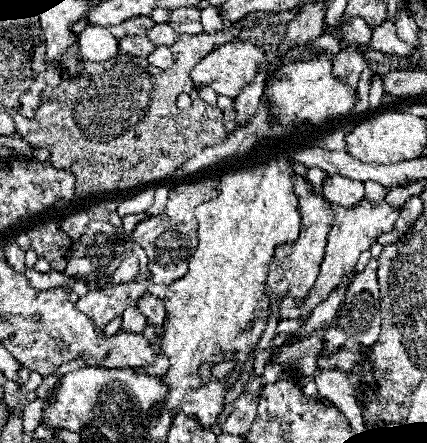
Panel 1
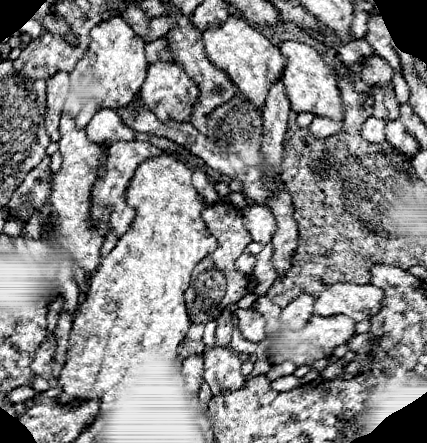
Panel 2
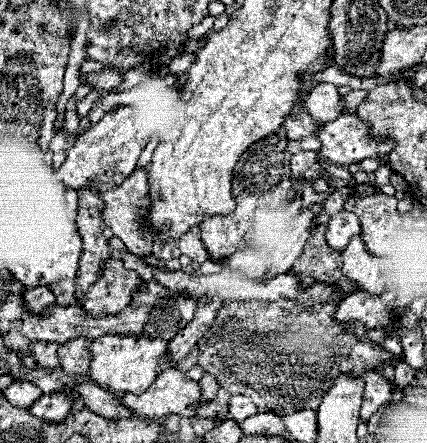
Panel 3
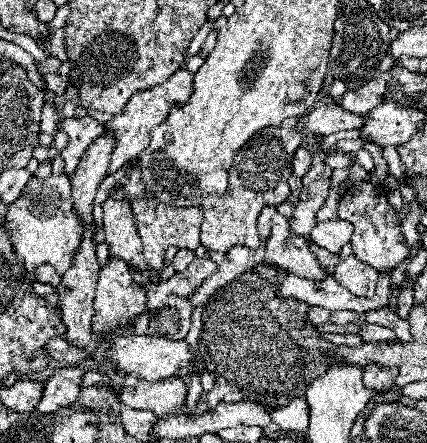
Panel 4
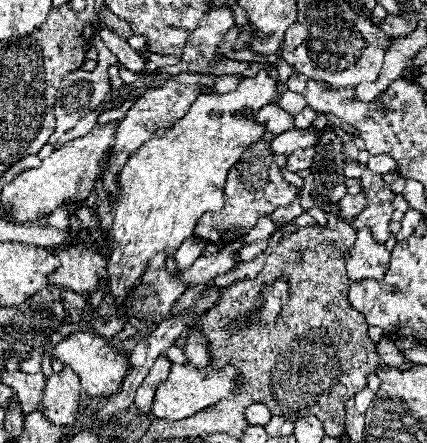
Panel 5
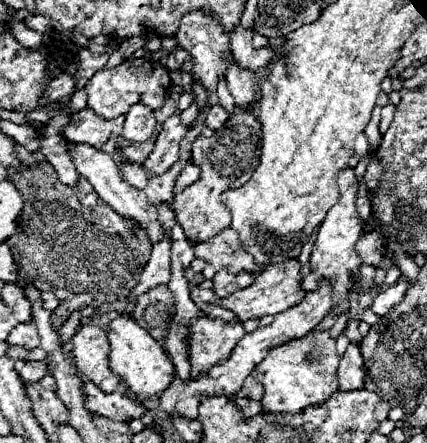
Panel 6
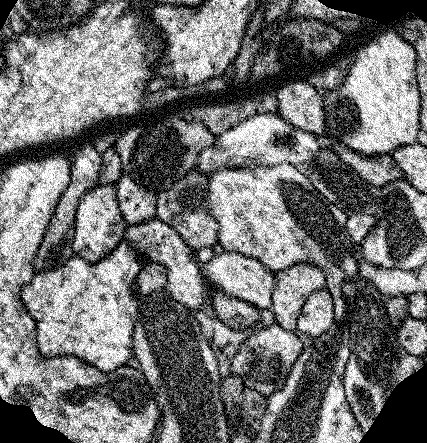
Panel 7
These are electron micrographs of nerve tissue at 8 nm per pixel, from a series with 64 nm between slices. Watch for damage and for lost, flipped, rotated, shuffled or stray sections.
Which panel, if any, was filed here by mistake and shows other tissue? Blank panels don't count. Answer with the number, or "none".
7

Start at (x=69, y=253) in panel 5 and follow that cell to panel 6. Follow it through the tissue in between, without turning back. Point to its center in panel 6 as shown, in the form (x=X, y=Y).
(x=209, y=341)

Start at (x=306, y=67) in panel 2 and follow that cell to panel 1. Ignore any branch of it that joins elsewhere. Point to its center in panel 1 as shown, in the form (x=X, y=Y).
(x=231, y=65)

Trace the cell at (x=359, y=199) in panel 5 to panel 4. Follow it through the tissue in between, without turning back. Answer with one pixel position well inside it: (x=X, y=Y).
(x=332, y=236)

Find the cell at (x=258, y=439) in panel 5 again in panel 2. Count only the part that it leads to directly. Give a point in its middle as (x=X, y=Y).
(x=386, y=106)

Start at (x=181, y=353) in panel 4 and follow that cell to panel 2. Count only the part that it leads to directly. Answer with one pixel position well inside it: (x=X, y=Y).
(x=252, y=62)

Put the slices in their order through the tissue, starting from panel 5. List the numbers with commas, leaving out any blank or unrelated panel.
5, 1, 2, 3, 6, 4

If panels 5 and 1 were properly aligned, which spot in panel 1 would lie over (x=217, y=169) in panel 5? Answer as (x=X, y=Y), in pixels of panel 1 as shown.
(x=211, y=239)

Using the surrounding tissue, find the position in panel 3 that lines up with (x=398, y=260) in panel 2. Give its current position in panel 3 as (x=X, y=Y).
(x=357, y=330)

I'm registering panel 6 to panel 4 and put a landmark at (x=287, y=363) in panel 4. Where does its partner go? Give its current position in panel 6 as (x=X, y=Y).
(x=54, y=235)

